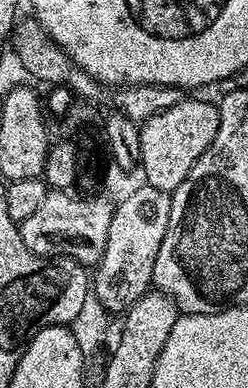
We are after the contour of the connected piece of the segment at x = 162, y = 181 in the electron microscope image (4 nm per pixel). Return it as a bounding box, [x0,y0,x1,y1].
[139,98,219,193]

